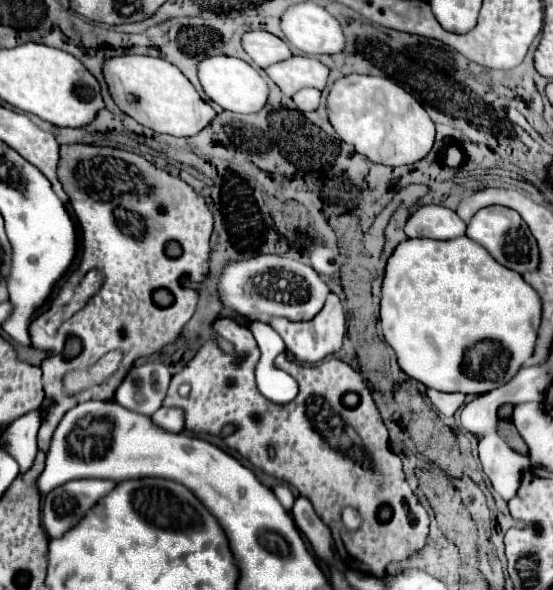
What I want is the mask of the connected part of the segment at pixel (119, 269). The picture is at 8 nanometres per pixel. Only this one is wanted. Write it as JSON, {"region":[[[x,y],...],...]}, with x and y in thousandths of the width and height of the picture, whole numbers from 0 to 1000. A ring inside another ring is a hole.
{"region":[[[152,242],[108,246],[105,303],[119,331],[127,334],[130,358],[148,392],[148,436],[130,473],[123,473],[119,483],[108,486],[105,500],[90,510],[90,520],[83,527],[94,537],[108,520],[108,514],[119,514],[130,503],[134,483],[148,473],[152,463],[166,459],[165,492],[177,492],[177,497],[156,514],[156,520],[148,520],[123,544],[116,544],[98,571],[90,571],[90,595],[98,598],[98,605],[76,615],[76,629],[80,629],[80,663],[83,673],[98,676],[98,690],[87,697],[87,707],[69,734],[69,761],[76,764],[87,764],[94,734],[119,697],[159,676],[203,676],[210,656],[221,649],[242,608],[275,602],[278,595],[289,595],[297,585],[311,581],[322,571],[336,544],[347,537],[358,510],[354,493],[347,486],[336,486],[329,473],[340,469],[344,476],[358,480],[373,469],[376,439],[380,439],[376,405],[383,395],[383,361],[369,344],[369,337],[354,331],[351,320],[336,314],[329,303],[311,300],[304,290],[286,286],[278,276],[271,276],[268,269],[246,259],[206,253],[206,249],[174,249],[174,246],[159,249]],[[206,276],[231,276],[250,283],[253,300],[271,317],[271,324],[264,331],[250,324],[221,327],[203,341],[184,341],[166,334],[156,324],[156,314],[181,314],[181,300],[188,300],[192,283],[206,283]],[[235,398],[257,398],[257,405],[235,405]],[[304,408],[322,408],[325,419],[333,422],[333,429],[322,439],[307,439],[297,432],[297,415]],[[286,490],[304,490],[311,497],[315,503],[311,517],[289,520],[278,514],[275,500]],[[130,571],[145,578],[148,585],[145,598],[127,608],[116,608],[112,605],[116,585]],[[203,592],[217,592],[224,605],[213,629],[195,646],[163,656],[141,669],[123,669],[116,663],[112,639],[119,632],[148,629],[148,622],[170,619],[188,598]]]}

